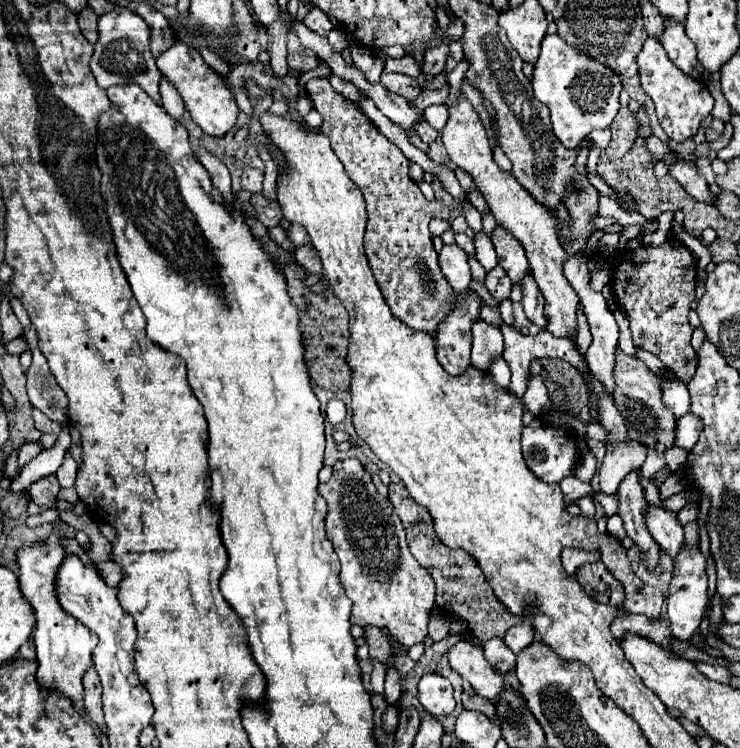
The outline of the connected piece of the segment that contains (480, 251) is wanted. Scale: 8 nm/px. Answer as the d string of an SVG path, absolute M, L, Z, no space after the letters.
M484 232L476 234L474 246L476 246L476 260L484 266L484 270L490 270L490 268L496 268L496 266L498 266L494 246L492 246L490 238L488 238Z

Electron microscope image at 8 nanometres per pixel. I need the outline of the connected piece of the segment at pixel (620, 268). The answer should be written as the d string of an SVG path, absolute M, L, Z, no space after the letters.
M672 238L656 246L656 250L650 250L650 246L640 246L636 250L624 248L616 256L610 282L618 308L630 322L634 346L658 356L684 384L692 380L698 366L698 358L690 346L692 328L688 324L688 312L698 280L696 276L696 260L692 252L680 240Z

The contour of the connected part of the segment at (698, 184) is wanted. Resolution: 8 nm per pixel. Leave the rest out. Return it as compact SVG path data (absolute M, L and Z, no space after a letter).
M674 152L666 154L664 162L670 164L670 176L674 176L692 198L696 198L698 202L710 204L710 206L716 204L716 194L710 192L708 182L704 180L704 176L698 172L698 168L692 162L690 164L676 162L676 154Z

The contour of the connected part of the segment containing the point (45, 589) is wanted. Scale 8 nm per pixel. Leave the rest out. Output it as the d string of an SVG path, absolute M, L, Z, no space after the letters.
M52 532L42 544L22 546L16 552L18 562L18 580L20 590L36 610L36 632L34 632L34 644L36 644L36 656L38 656L38 680L40 684L48 686L50 690L62 692L72 702L78 702L84 698L84 686L82 686L82 674L88 666L92 666L92 650L98 644L96 634L92 634L80 620L70 618L70 614L64 614L64 608L60 606L56 598L56 568L64 558L68 556L62 536L58 532Z

